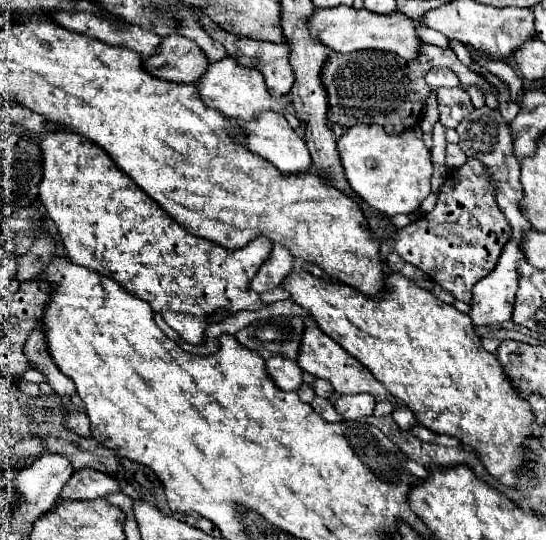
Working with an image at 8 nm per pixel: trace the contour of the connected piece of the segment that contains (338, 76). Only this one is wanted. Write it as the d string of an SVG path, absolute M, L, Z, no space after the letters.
M423 45L423 53L413 61L405 61L395 53L375 51L375 49L365 49L365 51L355 51L355 53L331 51L329 59L323 67L323 85L325 85L325 89L329 93L329 101L331 101L331 121L339 123L343 127L377 123L377 125L383 125L387 133L403 133L405 129L411 129L419 123L425 101L431 95L431 87L425 81L425 73L439 65L449 65L453 69L457 65L457 61L459 59L453 53L453 49L439 49L433 45Z

